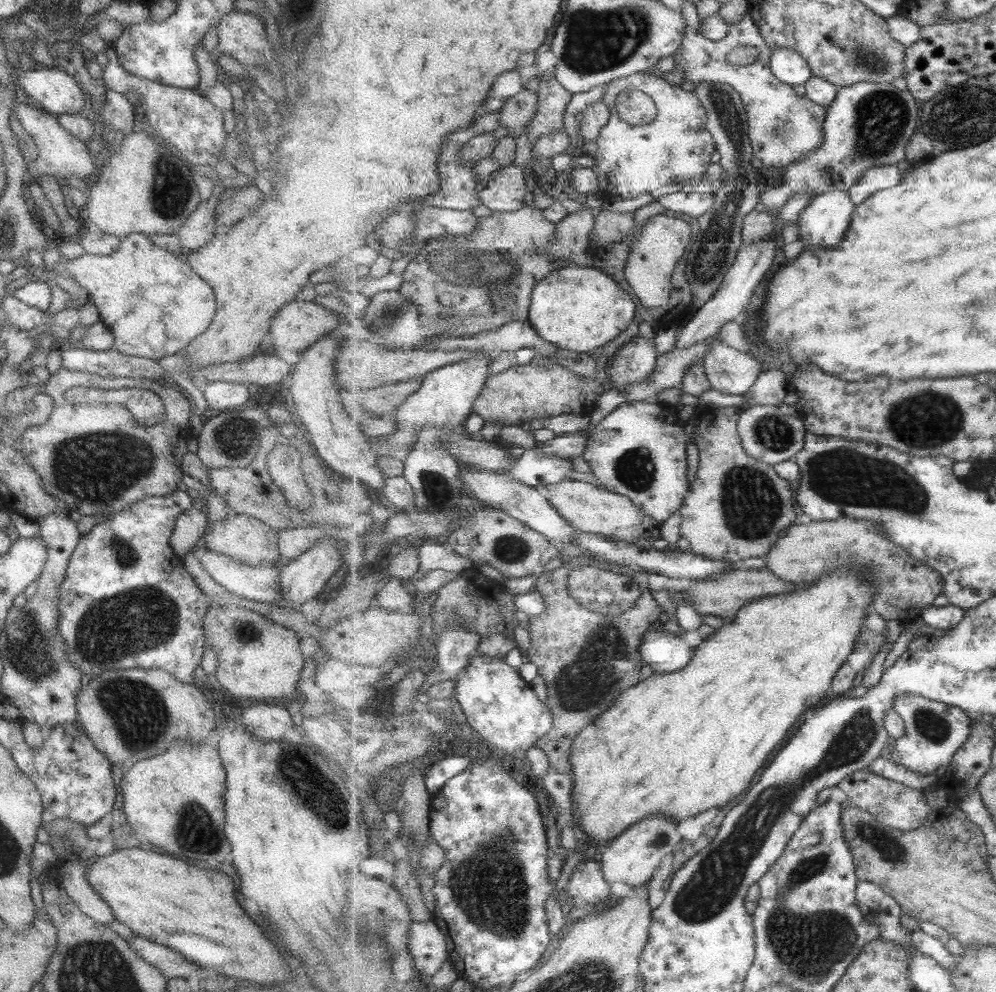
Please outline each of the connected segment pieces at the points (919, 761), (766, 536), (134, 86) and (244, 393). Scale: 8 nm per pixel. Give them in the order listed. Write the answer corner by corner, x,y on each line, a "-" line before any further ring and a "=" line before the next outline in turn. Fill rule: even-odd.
911,693
897,696
894,709
905,721
907,732
896,739
890,760
894,764
905,765
907,769
919,775
940,773
947,764
951,764
953,756
969,740
976,723
962,708
=
739,406
699,407
695,416
695,430
693,442
700,452
700,468
697,480
691,483
683,506
679,512
683,516
682,536
690,543
690,550
695,554
713,558
713,560
727,560
738,564
745,558
757,558
768,555
771,547
779,539
788,534
789,527
797,520
793,495
796,485
785,480
771,464
751,457
742,444
738,424
744,409
=
106,46
103,52
108,58
105,67
102,68
103,84
109,90
123,96
130,95
128,99
132,99
137,124
142,126
143,131
152,133
163,140
193,168
209,164
222,154
225,137
229,132
227,117
221,109
215,108
203,96
201,90
165,86
129,74
117,61
117,55
112,46
=
219,380
209,382
202,393
208,408
221,412
243,408
243,404
249,400
247,385

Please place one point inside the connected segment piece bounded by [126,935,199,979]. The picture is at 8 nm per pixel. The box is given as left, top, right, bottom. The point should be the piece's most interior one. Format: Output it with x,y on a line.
171,964

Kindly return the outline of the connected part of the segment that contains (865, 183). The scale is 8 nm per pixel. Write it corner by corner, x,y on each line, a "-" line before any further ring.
895,164
880,165
869,168
864,173
859,184
852,186
849,191
856,206
863,204
865,200
871,198
876,192
893,188
903,182
902,170

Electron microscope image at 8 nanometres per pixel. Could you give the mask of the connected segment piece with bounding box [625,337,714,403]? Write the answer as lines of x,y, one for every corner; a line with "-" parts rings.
714,338
701,341
687,349
677,349
659,355
657,368
646,382
632,385
627,391
626,403
639,401
656,402
663,391
676,387
681,388
686,372
697,362
704,362
707,351
712,348

